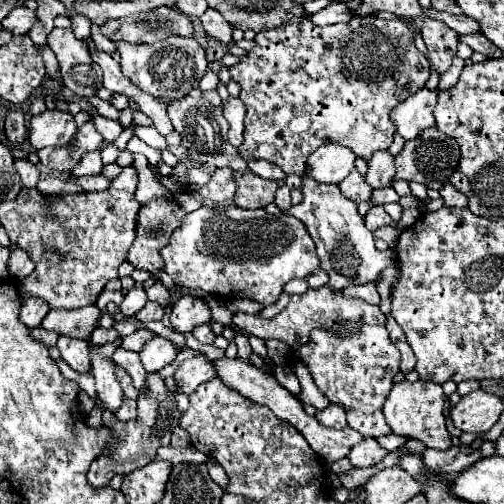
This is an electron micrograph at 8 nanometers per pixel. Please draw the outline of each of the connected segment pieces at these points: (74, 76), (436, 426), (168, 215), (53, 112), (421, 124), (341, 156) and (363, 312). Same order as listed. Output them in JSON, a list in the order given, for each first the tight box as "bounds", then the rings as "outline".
[{"bounds":[47,28,103,98],"outline":[[[53,28],[47,44],[59,60],[65,86],[81,98],[95,96],[97,90],[103,86],[103,72],[91,60],[85,40],[77,38],[73,30]]]},{"bounds":[383,380,451,450],"outline":[[[403,380],[393,386],[393,390],[383,406],[383,414],[385,414],[387,424],[393,428],[393,434],[419,438],[427,448],[447,450],[451,446],[451,436],[445,428],[447,416],[445,416],[443,404],[445,404],[445,392],[437,382],[429,382],[429,380],[407,382],[407,380]]]},{"bounds":[127,198,183,274],"outline":[[[157,198],[141,206],[137,216],[137,238],[129,248],[127,260],[151,274],[161,272],[159,250],[169,242],[173,230],[183,222],[183,208],[175,200]]]},{"bounds":[29,108,75,150],"outline":[[[51,108],[39,116],[31,118],[31,134],[29,142],[33,150],[41,150],[47,146],[65,146],[75,134],[73,114]]]},{"bounds":[391,88,437,140],"outline":[[[423,88],[393,108],[391,118],[397,124],[397,132],[405,140],[413,140],[421,134],[421,130],[435,126],[433,108],[437,104],[437,94],[437,90]]]},{"bounds":[309,146,355,184],"outline":[[[321,146],[309,156],[309,166],[311,166],[311,176],[317,182],[327,182],[327,184],[339,184],[353,168],[355,168],[355,154],[347,146]]]},{"bounds":[243,286,385,348],"outline":[[[323,286],[323,288],[309,288],[301,296],[291,296],[287,308],[271,320],[259,318],[259,316],[245,316],[243,330],[253,336],[259,336],[263,340],[277,338],[277,340],[289,344],[291,348],[297,348],[297,346],[303,346],[305,342],[309,342],[309,334],[313,328],[329,330],[329,326],[337,326],[337,322],[369,322],[369,324],[383,326],[385,316],[377,306],[371,306],[361,298],[349,298],[343,294],[343,290],[329,290],[329,286]]]}]

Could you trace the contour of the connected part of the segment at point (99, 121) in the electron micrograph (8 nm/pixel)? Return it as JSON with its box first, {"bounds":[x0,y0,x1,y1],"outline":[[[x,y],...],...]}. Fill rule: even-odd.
{"bounds":[91,114,123,142],"outline":[[[95,114],[91,120],[93,120],[93,124],[97,126],[99,134],[101,134],[107,142],[115,142],[117,136],[123,132],[123,126],[119,126],[119,122],[115,122],[115,120],[109,120],[109,118],[103,118],[103,116],[97,116],[97,114]]]}

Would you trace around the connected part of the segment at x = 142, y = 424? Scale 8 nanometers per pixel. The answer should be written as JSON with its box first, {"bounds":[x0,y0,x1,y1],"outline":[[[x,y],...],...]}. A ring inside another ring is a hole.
{"bounds":[87,372,181,486],"outline":[[[159,372],[147,374],[145,380],[145,394],[139,394],[137,398],[137,418],[133,422],[125,422],[121,426],[115,428],[117,434],[117,456],[109,458],[109,456],[99,456],[87,474],[87,480],[91,486],[107,486],[109,480],[115,474],[129,474],[137,468],[147,466],[149,462],[153,462],[157,456],[157,448],[161,446],[169,446],[171,444],[171,436],[173,436],[173,428],[179,426],[179,418],[181,412],[177,410],[177,402],[175,402],[175,392],[167,388],[165,378]]]}

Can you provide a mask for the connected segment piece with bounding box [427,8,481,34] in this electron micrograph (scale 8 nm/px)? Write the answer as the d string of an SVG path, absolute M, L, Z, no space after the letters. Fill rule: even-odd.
M433 8L427 12L427 16L433 18L433 20L445 22L457 34L479 34L481 32L479 24L473 18L469 18L469 16L453 16L453 14L447 14L447 12L437 12Z

